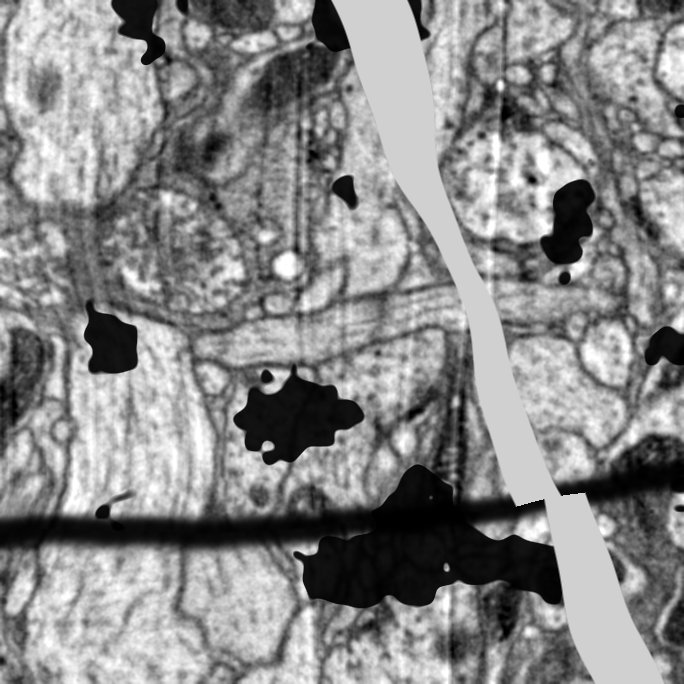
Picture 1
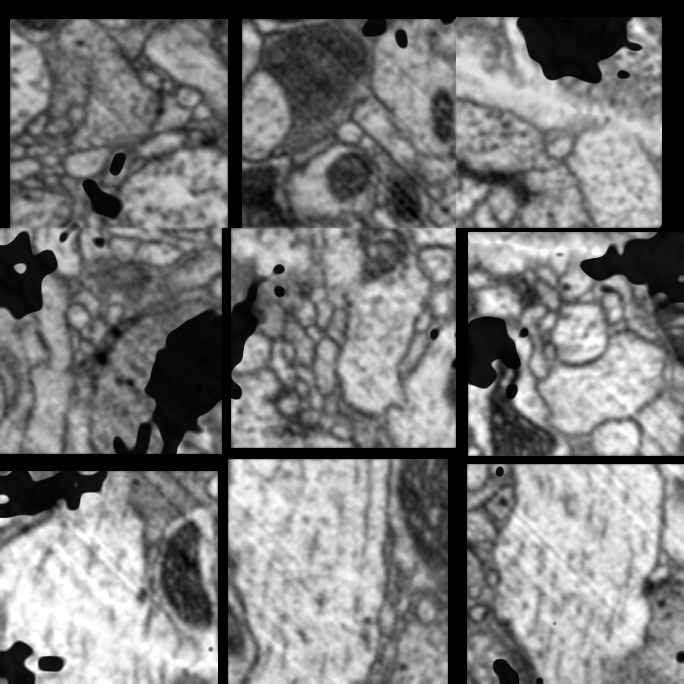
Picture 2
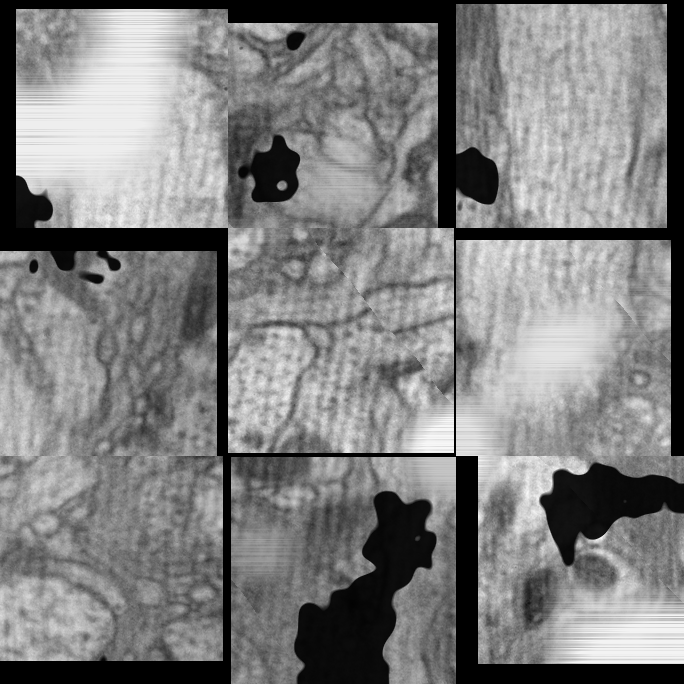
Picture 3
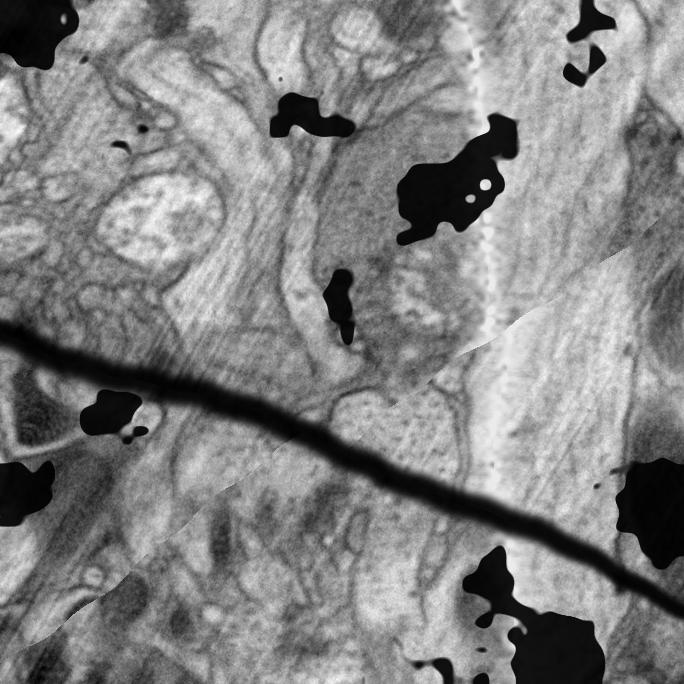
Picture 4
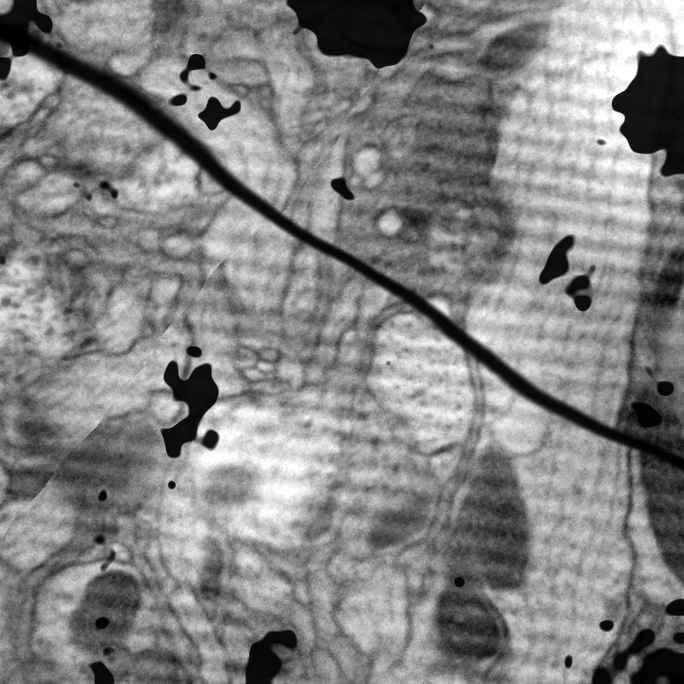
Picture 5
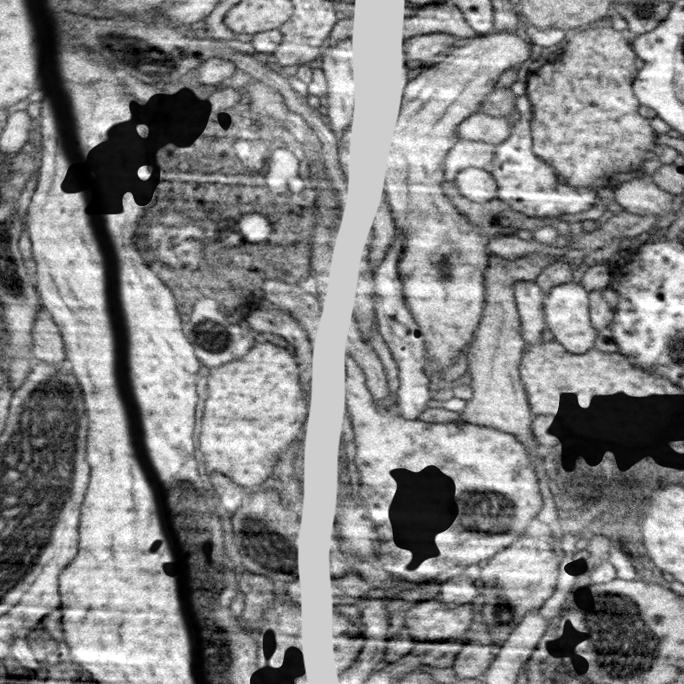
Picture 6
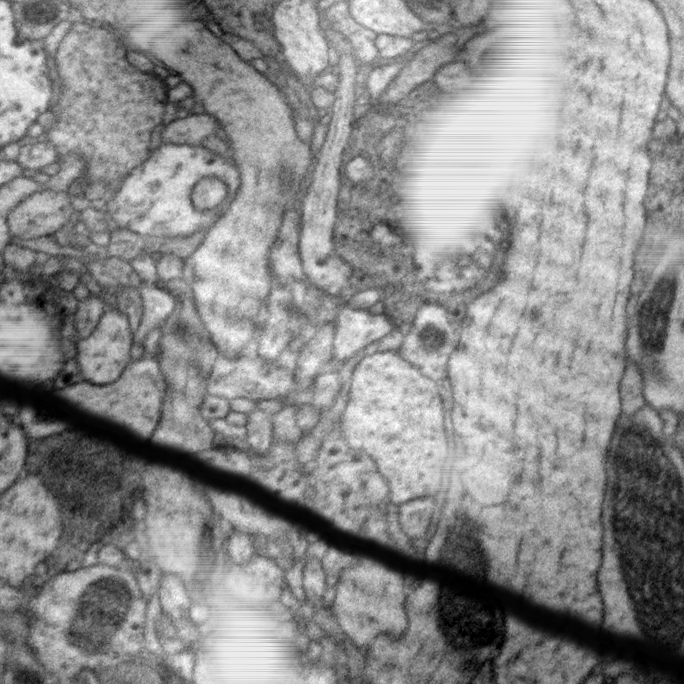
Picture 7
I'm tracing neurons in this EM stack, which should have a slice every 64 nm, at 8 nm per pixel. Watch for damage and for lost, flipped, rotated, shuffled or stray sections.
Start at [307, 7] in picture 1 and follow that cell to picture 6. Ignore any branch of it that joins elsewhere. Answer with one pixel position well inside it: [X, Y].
[266, 8]

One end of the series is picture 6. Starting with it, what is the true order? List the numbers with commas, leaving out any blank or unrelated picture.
6, 5, 7, 4, 2, 3, 1

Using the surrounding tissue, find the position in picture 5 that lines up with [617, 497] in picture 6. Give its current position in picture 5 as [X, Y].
[104, 475]

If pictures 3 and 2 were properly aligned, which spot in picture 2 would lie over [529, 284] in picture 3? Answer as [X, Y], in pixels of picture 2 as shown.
[587, 519]

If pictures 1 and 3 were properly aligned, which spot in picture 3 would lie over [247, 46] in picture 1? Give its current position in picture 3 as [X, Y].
[283, 499]

